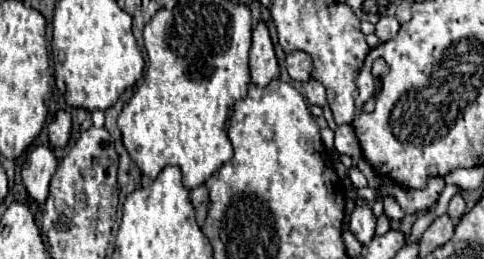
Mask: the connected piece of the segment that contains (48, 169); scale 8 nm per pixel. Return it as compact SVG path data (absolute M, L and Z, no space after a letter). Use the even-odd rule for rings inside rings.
M39 145L29 151L21 177L29 195L37 203L45 203L47 193L49 193L49 181L51 181L51 175L55 173L55 167L57 167L57 159L51 147Z

